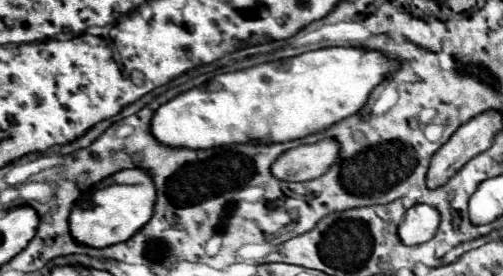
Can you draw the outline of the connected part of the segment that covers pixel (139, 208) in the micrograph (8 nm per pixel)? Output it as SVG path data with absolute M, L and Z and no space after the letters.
M139 168L121 170L93 188L93 192L99 192L99 190L107 193L103 204L91 204L89 200L91 192L89 194L85 192L73 204L73 210L69 216L69 228L71 228L71 236L75 236L75 242L91 248L113 246L123 240L129 240L139 228L143 228L149 222L155 206L155 186L143 170Z

